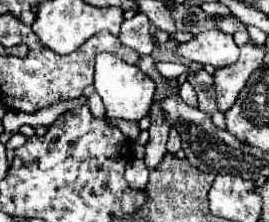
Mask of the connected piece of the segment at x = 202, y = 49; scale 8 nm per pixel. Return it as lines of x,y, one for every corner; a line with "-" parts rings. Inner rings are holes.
211,28
207,32
197,34
191,42
179,44
177,54
197,64
211,64
215,68
225,68
237,62
239,48
233,42
231,34

